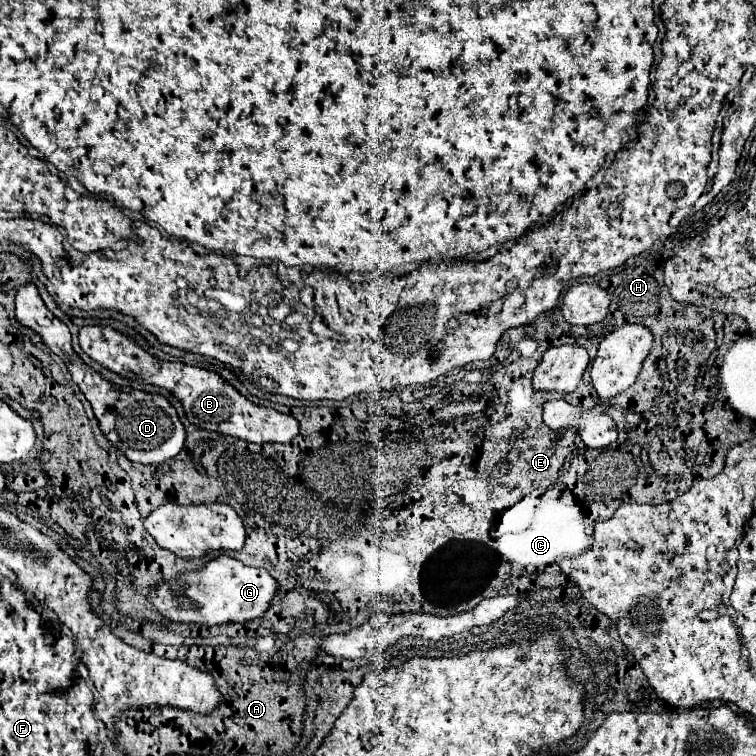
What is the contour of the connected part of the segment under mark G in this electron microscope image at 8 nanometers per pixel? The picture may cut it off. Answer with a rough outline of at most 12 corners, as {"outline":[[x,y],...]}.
{"outline":[[226,554],[146,598],[168,622],[260,618],[276,580]]}

